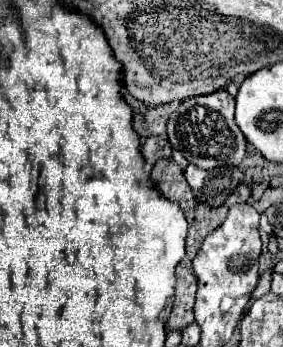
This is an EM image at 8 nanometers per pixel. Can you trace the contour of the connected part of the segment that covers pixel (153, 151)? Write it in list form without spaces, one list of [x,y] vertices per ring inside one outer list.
[[[149,135],[147,141],[145,141],[145,145],[143,145],[143,149],[141,149],[141,153],[143,153],[143,157],[145,157],[147,167],[153,167],[159,157],[171,157],[171,145],[169,145],[169,141],[163,139],[163,137]]]

